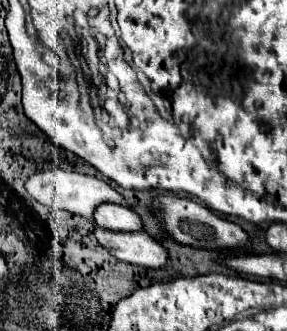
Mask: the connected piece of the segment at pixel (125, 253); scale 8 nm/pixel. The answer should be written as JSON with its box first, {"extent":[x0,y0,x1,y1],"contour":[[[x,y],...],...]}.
{"extent":[95,228,167,268],"contour":[[[95,228],[97,242],[117,260],[137,264],[143,268],[161,268],[167,264],[167,250],[155,242],[147,232],[113,232]]]}

